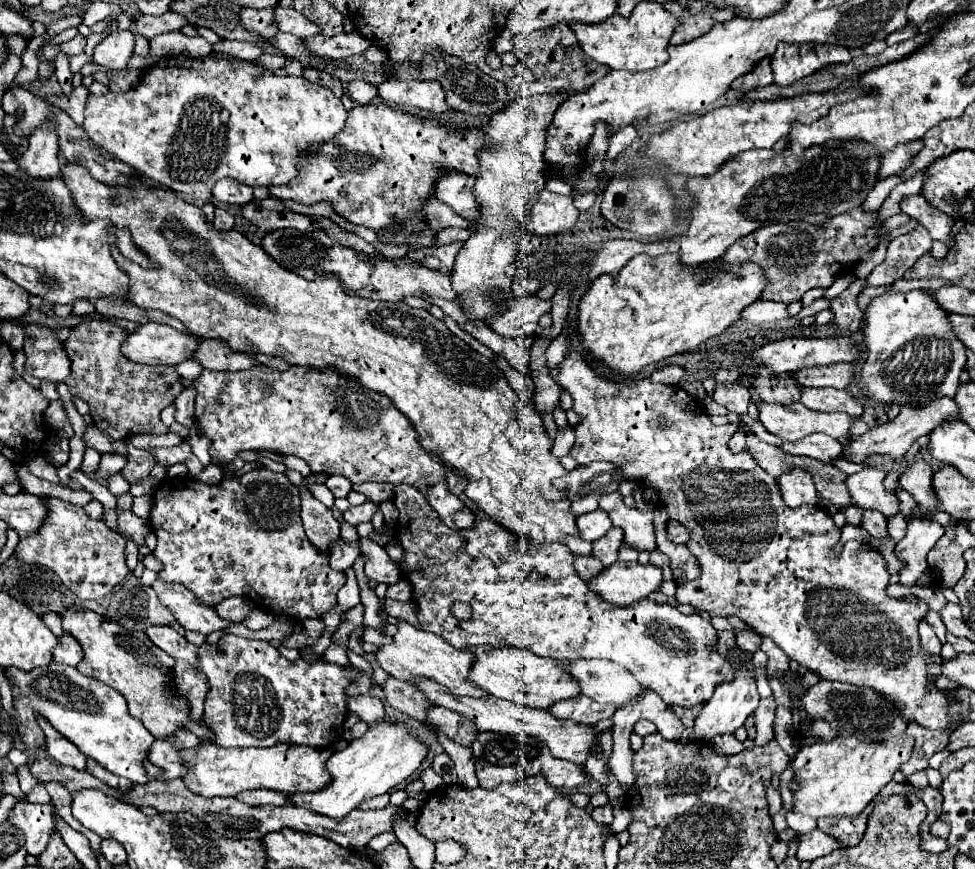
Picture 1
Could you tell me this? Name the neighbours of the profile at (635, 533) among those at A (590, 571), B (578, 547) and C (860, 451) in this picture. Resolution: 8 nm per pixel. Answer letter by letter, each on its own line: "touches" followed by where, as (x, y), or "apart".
A: apart
B: apart
C: apart

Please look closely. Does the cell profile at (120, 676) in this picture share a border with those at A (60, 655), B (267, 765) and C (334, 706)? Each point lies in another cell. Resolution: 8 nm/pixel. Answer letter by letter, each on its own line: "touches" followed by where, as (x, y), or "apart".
A: touches (79, 644)
B: touches (207, 744)
C: touches (158, 646)

